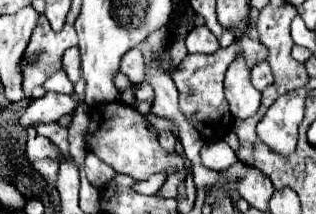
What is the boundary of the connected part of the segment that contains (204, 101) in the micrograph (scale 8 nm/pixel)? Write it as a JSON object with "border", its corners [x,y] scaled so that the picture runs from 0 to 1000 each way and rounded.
{"border":[[[772,164],[766,182],[741,192],[728,220],[690,229],[671,257],[589,257],[576,294],[557,313],[557,332],[544,332],[544,379],[570,435],[570,509],[652,659],[703,650],[703,631],[715,631],[728,603],[734,537],[709,453],[709,341],[753,248],[772,257],[785,313],[804,313],[810,294],[848,276],[848,229],[816,182]]]}

